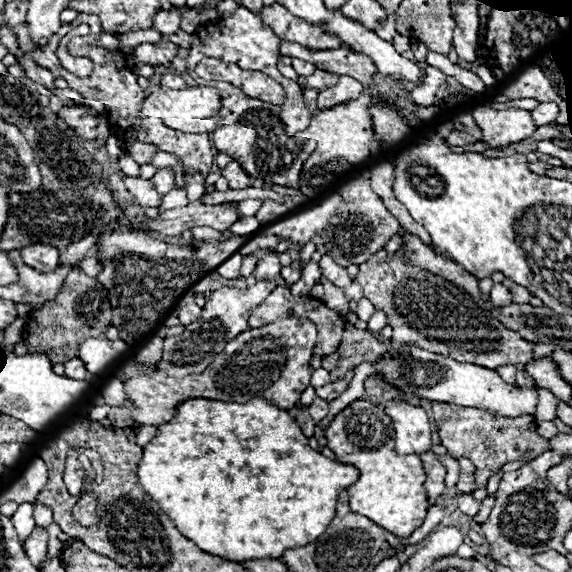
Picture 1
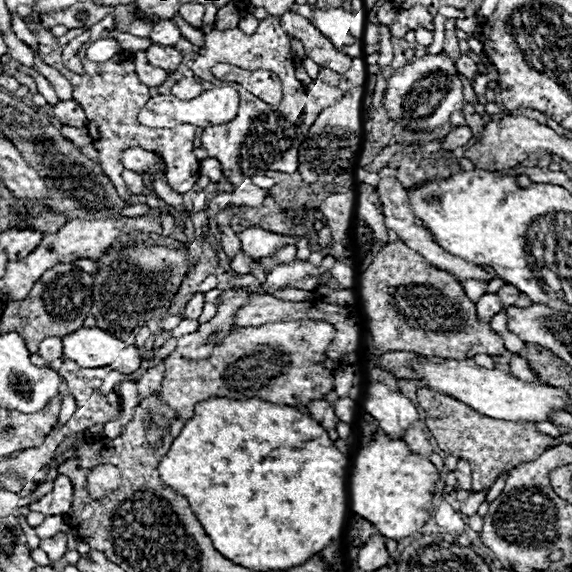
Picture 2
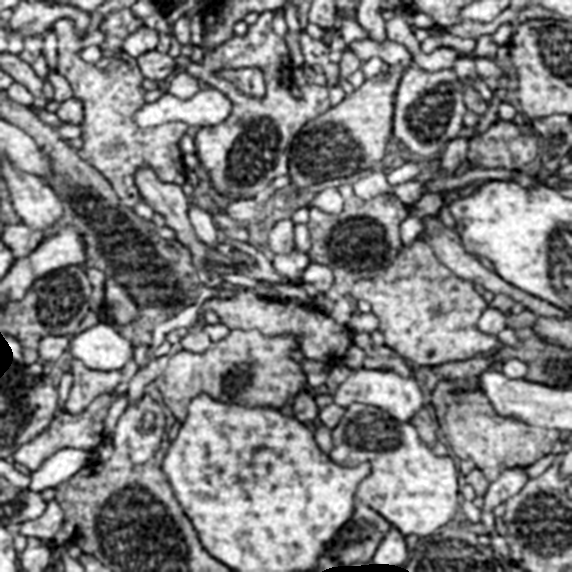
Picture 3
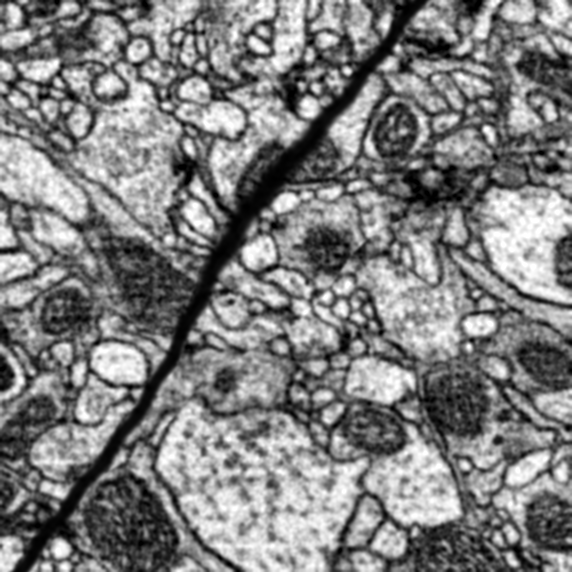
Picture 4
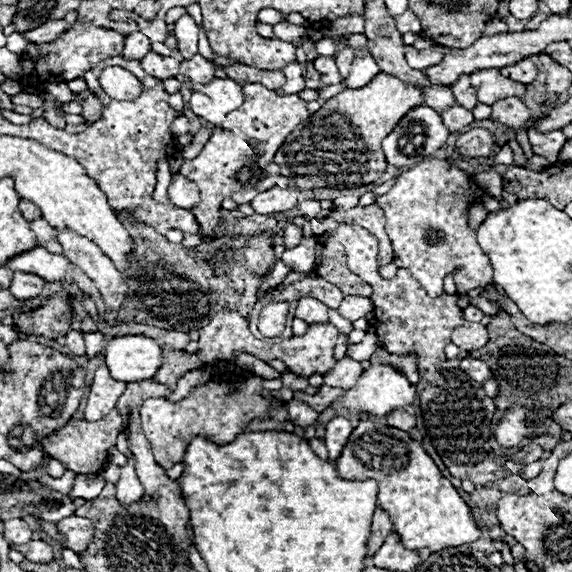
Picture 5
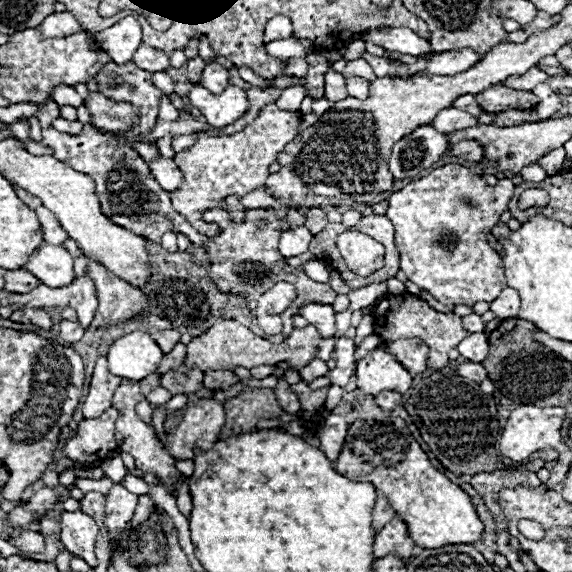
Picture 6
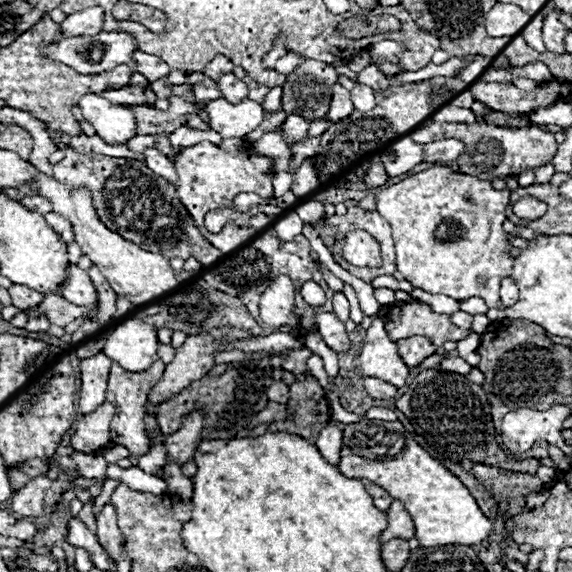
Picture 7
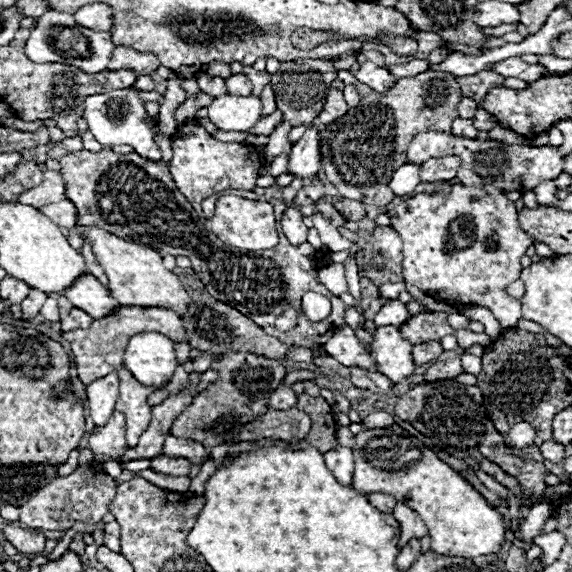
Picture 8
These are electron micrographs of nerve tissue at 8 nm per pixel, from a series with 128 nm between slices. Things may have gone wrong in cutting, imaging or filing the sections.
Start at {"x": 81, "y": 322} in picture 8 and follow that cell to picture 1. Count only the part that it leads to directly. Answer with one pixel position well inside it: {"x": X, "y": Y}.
{"x": 74, "y": 369}

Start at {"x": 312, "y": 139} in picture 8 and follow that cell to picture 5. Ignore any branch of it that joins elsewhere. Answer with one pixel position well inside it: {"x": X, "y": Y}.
{"x": 277, "y": 200}

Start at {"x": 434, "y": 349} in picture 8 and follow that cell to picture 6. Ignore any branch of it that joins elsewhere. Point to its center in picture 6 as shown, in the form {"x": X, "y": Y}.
{"x": 413, "y": 354}

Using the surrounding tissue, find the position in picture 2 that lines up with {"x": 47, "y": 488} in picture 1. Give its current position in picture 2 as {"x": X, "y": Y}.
{"x": 66, "y": 497}

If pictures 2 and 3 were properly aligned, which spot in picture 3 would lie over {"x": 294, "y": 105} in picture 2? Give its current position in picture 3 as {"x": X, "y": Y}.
{"x": 283, "y": 103}

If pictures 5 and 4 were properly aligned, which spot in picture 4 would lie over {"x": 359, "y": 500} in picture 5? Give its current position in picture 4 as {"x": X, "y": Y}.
{"x": 353, "y": 479}

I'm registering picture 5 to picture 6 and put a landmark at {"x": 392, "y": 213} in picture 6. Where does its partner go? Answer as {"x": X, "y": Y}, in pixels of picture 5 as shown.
{"x": 386, "y": 206}

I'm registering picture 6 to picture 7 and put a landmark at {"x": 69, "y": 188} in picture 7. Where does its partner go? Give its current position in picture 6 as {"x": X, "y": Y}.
{"x": 64, "y": 182}

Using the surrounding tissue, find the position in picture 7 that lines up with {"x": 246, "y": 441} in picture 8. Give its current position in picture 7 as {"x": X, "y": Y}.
{"x": 241, "y": 435}

